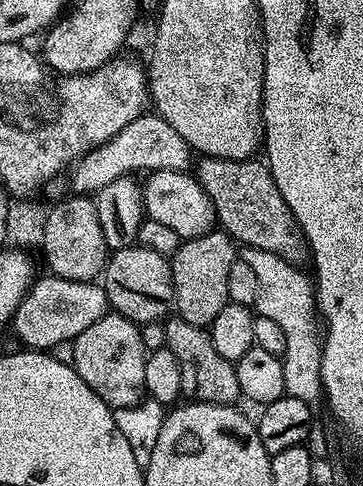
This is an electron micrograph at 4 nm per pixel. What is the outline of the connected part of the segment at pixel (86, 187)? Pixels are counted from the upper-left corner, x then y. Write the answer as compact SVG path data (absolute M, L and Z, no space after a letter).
M144 113L129 121L121 133L93 148L74 164L70 172L71 187L75 190L72 192L79 197L91 197L113 181L134 176L134 171L187 171L192 163L193 152L185 137L181 137L181 133L157 113Z

